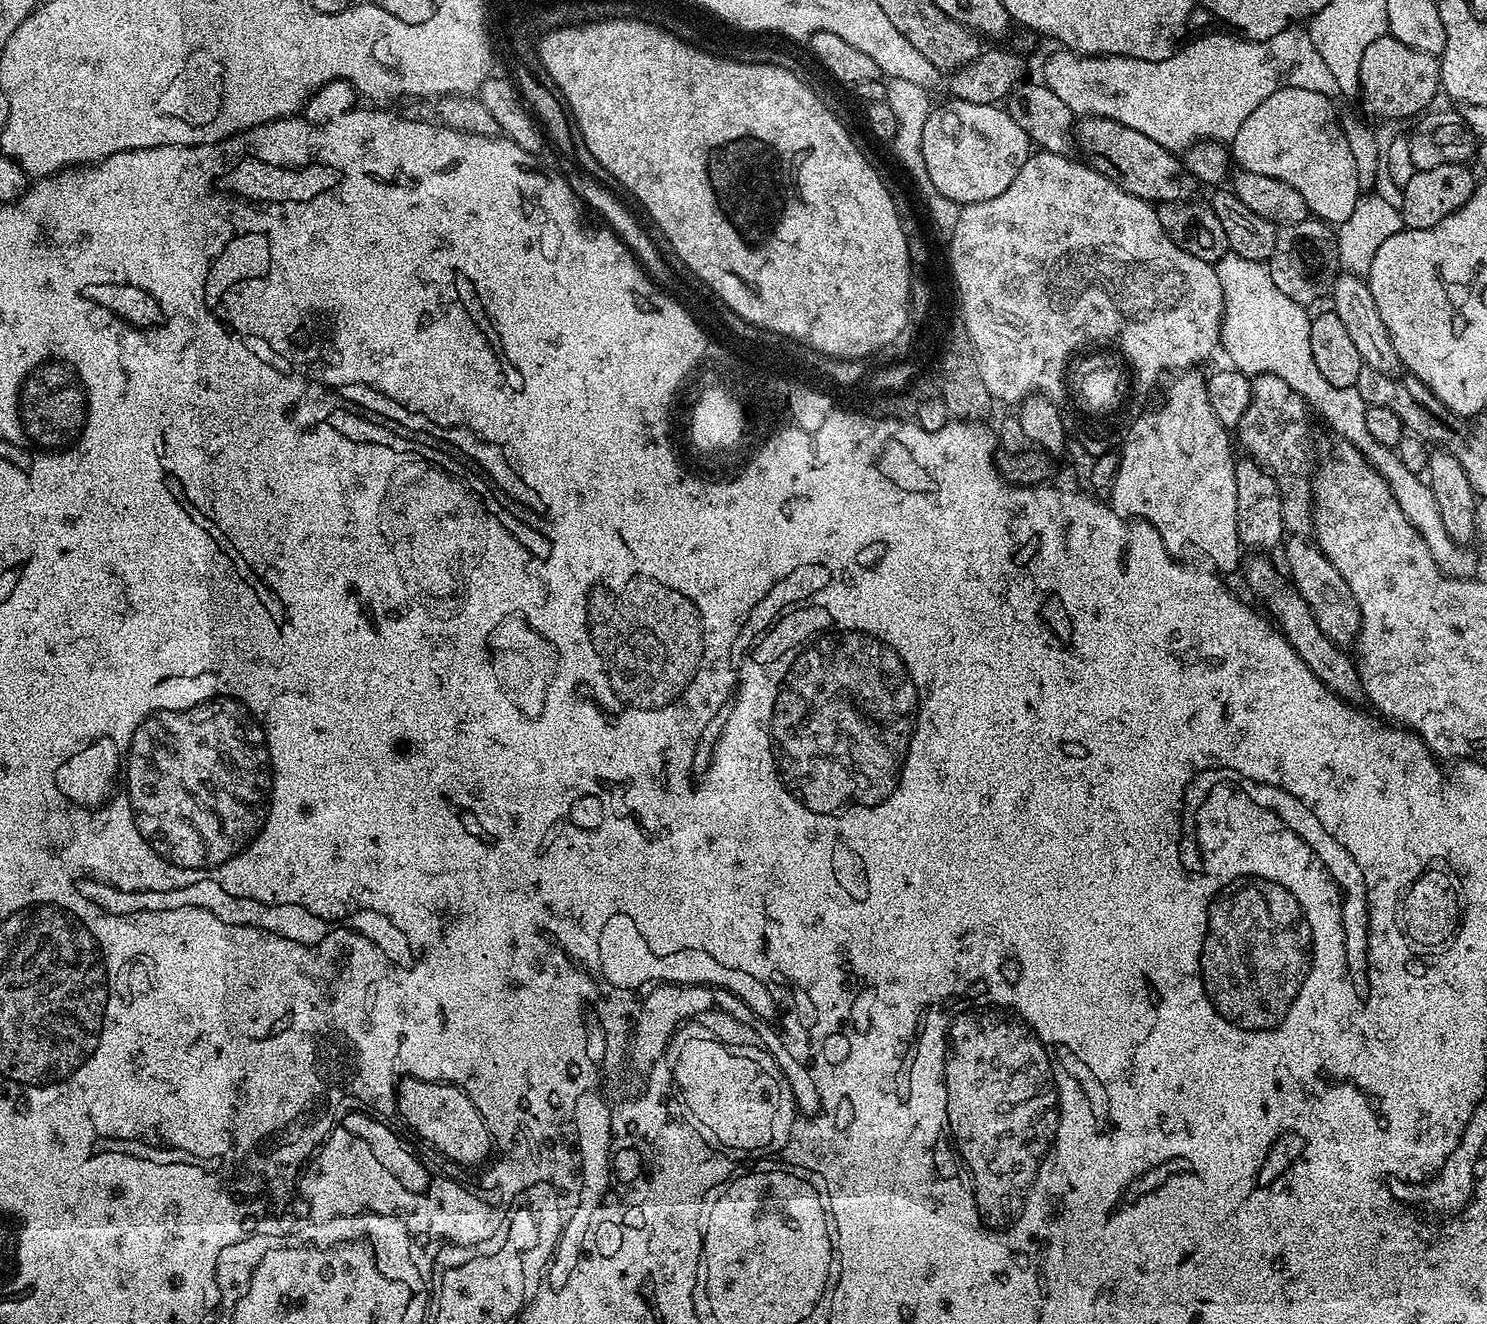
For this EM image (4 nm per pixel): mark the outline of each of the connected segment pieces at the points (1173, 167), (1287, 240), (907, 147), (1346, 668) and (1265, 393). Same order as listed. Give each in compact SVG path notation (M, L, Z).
M1101 116L1077 119L1074 124L1074 144L1088 167L1101 172L1119 188L1126 190L1126 194L1134 194L1140 200L1166 204L1184 202L1198 188L1198 181L1188 172L1175 151L1154 142L1154 138L1146 138L1146 134L1138 134L1138 130L1130 130L1130 126L1122 126L1122 122Z
M1309 218L1297 224L1283 225L1277 231L1274 254L1267 260L1274 286L1294 302L1312 306L1315 300L1329 295L1333 280L1338 275L1336 237L1333 229L1322 220Z
M891 78L887 81L888 98L887 104L890 110L894 110L894 118L898 122L898 130L894 147L896 156L904 163L906 171L912 175L912 180L928 195L928 212L932 215L932 220L944 231L944 234L951 233L953 224L956 223L957 205L951 200L947 200L930 182L930 174L926 170L926 162L922 158L922 130L926 126L926 118L931 114L934 104L928 101L929 89L922 86L914 86L914 82L906 82L906 78Z
M1252 554L1252 556L1243 561L1242 573L1244 572L1244 580L1248 583L1248 588L1257 596L1258 599L1264 600L1268 606L1271 619L1275 621L1285 638L1290 642L1290 646L1302 658L1302 662L1306 662L1306 666L1316 675L1326 687L1334 693L1335 696L1341 696L1349 702L1360 702L1365 699L1364 687L1362 686L1362 678L1357 661L1351 655L1347 656L1345 649L1341 645L1334 643L1330 638L1326 638L1326 634L1322 632L1322 626L1318 626L1318 622L1314 618L1314 614L1310 610L1310 606L1306 602L1306 598L1297 590L1295 584L1286 579L1285 573L1275 568L1270 561L1267 560L1267 555Z
M1274 374L1257 376L1251 381L1252 397L1250 404L1242 415L1241 422L1234 429L1235 439L1245 448L1247 455L1255 460L1268 475L1276 479L1276 485L1280 491L1280 513L1284 519L1284 527L1289 533L1304 534L1312 527L1312 485L1310 477L1314 472L1314 456L1312 460L1312 428L1308 425L1309 405L1303 398L1290 390L1282 378Z

